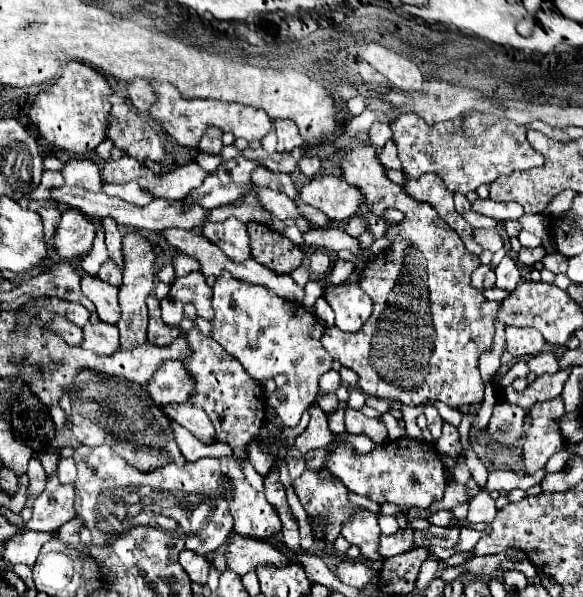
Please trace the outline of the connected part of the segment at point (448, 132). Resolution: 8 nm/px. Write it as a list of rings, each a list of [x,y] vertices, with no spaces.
[[[465,112],[453,120],[433,126],[413,114],[403,114],[391,124],[391,130],[403,172],[411,178],[433,172],[441,176],[443,184],[451,192],[467,194],[477,190],[481,184],[497,180],[499,176],[509,176],[513,170],[543,166],[543,154],[537,152],[525,136],[527,126],[485,112]]]

